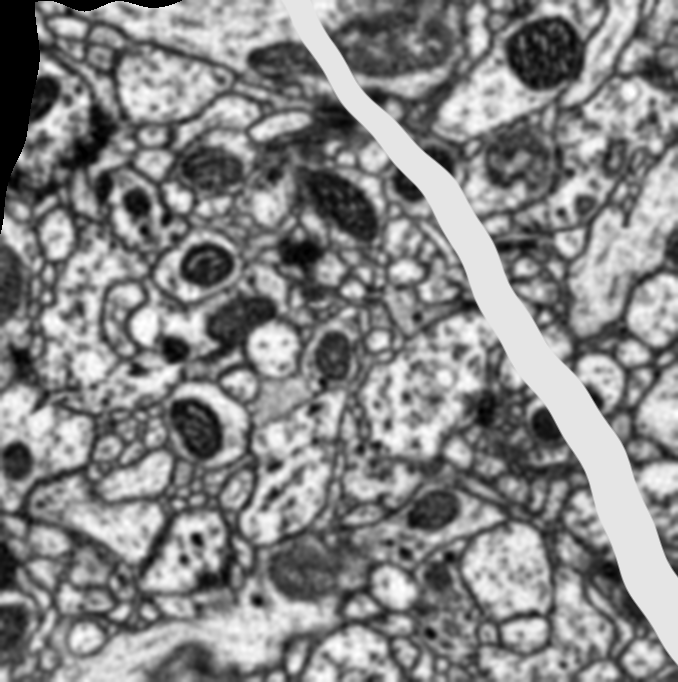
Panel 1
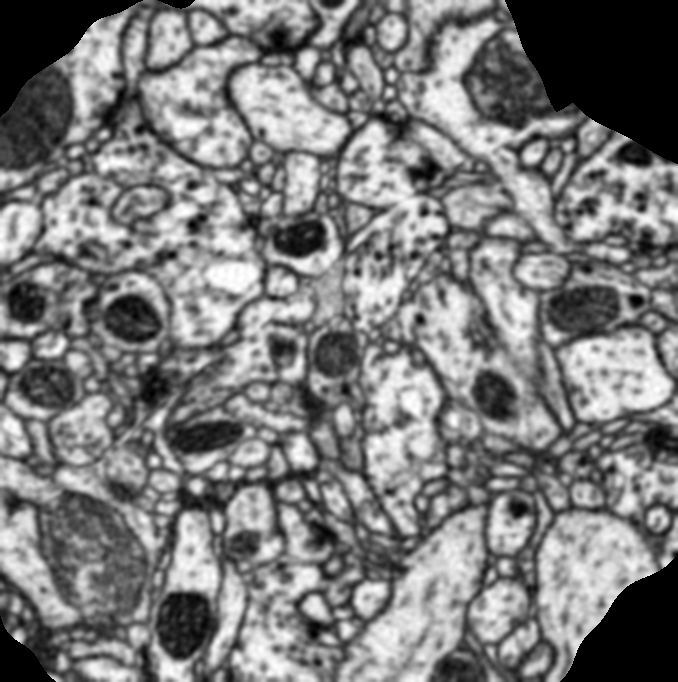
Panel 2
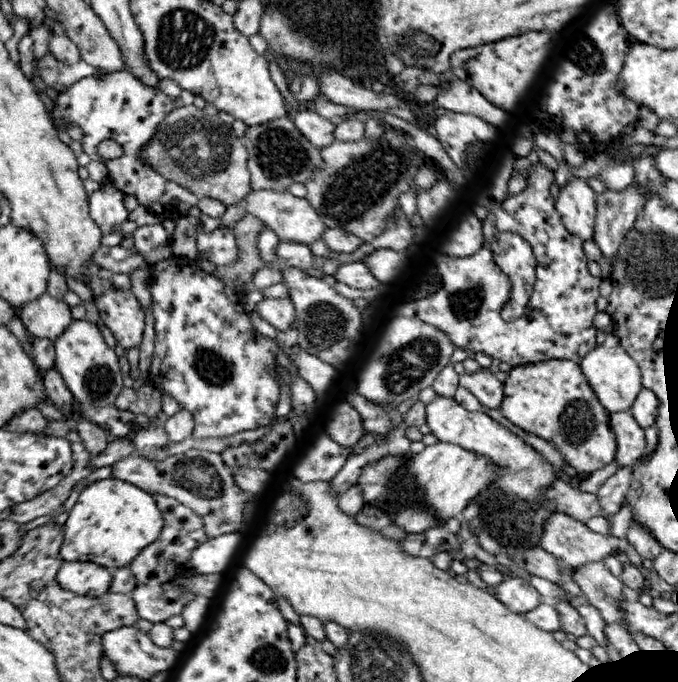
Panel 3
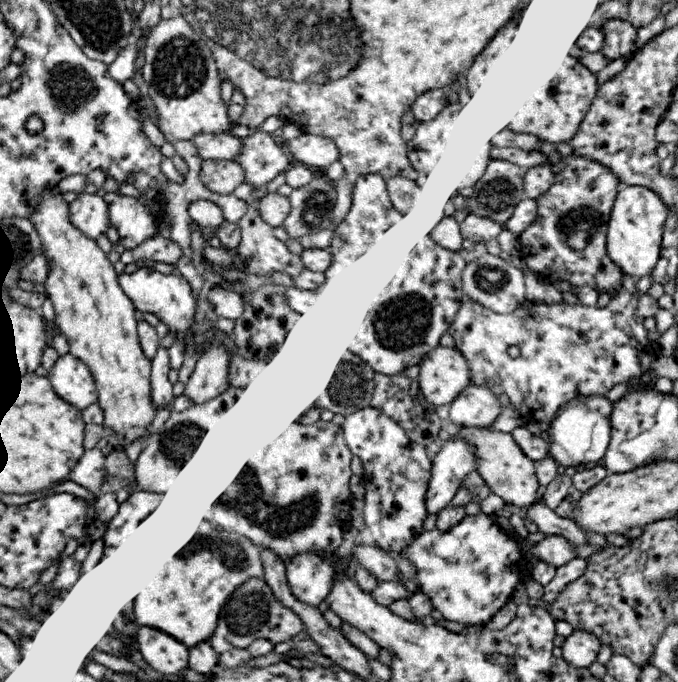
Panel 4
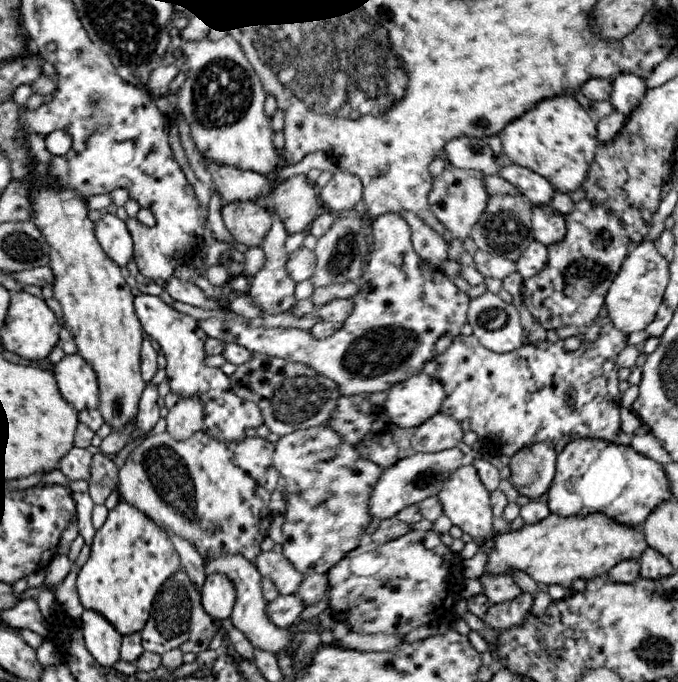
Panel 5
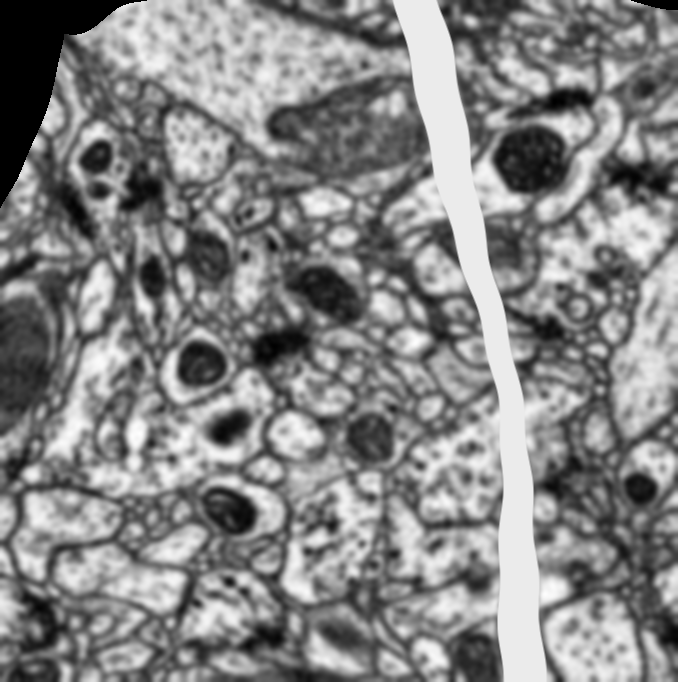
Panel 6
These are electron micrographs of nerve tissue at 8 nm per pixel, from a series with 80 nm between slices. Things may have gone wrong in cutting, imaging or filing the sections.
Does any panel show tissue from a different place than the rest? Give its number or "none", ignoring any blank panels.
none

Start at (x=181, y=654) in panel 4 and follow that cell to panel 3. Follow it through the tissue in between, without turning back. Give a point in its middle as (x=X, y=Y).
(x=85, y=578)

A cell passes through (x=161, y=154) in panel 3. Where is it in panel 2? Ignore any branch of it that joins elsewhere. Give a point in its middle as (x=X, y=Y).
(x=250, y=533)

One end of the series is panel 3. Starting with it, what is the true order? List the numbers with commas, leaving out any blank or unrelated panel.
3, 1, 6, 2, 5, 4

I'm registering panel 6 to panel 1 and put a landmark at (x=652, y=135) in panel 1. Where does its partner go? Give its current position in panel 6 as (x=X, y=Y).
(x=641, y=247)

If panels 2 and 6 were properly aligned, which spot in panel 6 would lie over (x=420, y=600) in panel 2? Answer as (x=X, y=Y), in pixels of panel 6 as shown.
(x=648, y=355)

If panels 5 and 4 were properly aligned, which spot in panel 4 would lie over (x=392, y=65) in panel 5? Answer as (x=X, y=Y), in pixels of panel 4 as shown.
(x=357, y=31)

